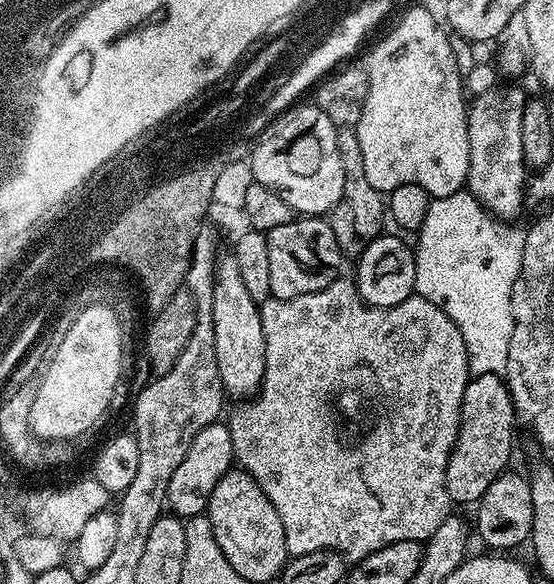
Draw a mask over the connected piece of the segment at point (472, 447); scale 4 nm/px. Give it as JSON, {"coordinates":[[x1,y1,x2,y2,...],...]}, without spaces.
{"coordinates":[[491,373,472,376,463,393,461,428,457,434,451,457,447,461,445,488,454,504,476,504,483,497,483,493,487,493,487,485,491,485,491,481,495,481,495,477,502,475,510,466,509,458,513,455,513,423,515,424,513,395,509,392,509,384,504,378]]}

